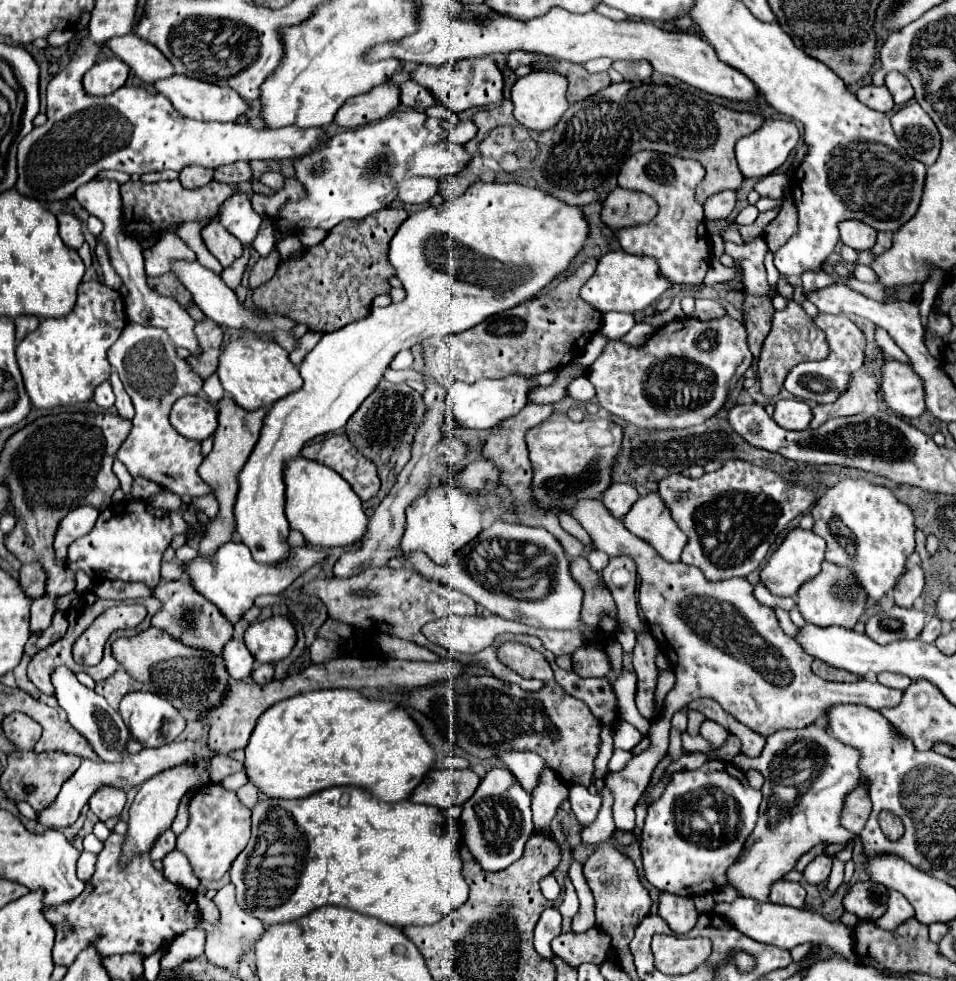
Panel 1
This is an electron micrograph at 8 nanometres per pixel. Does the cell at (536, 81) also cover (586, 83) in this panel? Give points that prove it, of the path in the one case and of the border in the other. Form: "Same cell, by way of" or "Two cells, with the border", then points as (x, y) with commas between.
Two cells, with the border (535, 69), (555, 71), (565, 76), (565, 78), (568, 80), (567, 100), (570, 105)

